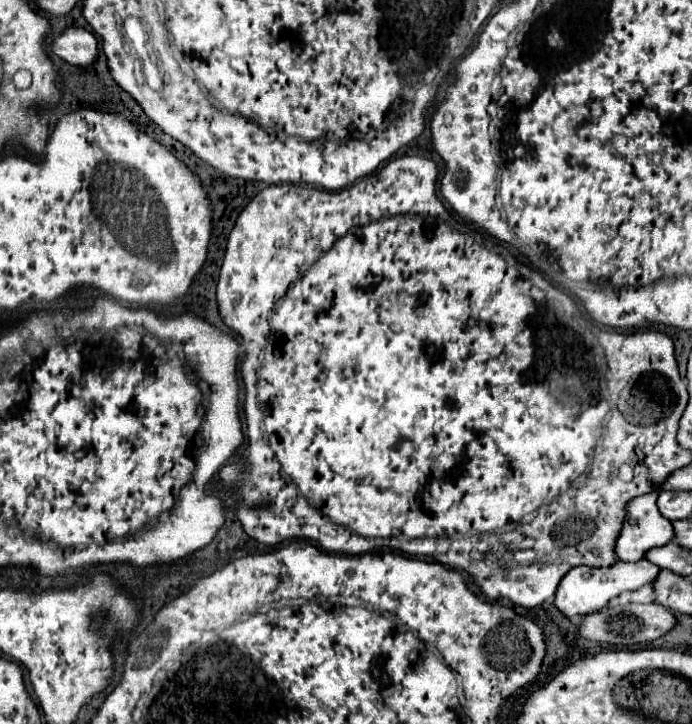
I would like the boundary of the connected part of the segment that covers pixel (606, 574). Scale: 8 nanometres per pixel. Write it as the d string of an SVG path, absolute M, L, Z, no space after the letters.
M640 559L636 563L616 561L606 569L600 569L600 567L576 567L576 569L570 569L564 575L564 579L560 581L558 591L554 595L554 605L570 619L574 615L594 613L594 611L600 611L602 607L606 607L606 603L610 599L618 597L622 591L636 591L642 585L650 585L656 579L656 575L658 575L658 567L654 567L646 559Z

